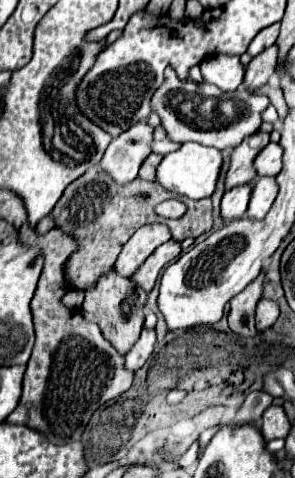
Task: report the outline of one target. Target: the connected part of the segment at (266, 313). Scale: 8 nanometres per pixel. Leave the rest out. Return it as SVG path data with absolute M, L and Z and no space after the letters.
M260 299L256 307L256 329L262 333L268 327L272 327L276 319L278 319L278 305L274 301Z

